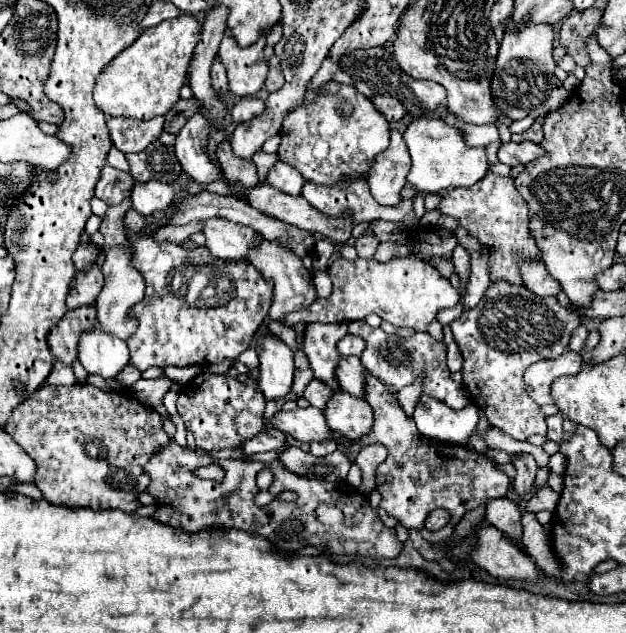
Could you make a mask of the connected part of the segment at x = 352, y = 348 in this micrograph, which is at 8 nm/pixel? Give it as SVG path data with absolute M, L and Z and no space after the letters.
M346 335L344 339L338 341L338 351L340 355L360 355L364 351L364 339L358 335Z

